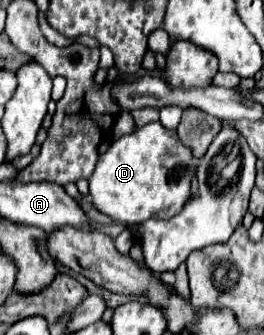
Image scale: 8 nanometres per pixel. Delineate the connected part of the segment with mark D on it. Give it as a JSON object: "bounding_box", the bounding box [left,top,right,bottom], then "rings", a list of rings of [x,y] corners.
{"bounding_box":[88,121,196,225],"rings":[[[158,121],[138,127],[130,135],[124,135],[108,147],[106,153],[98,157],[96,169],[88,179],[88,195],[96,211],[120,221],[124,225],[140,225],[148,219],[170,219],[184,207],[190,193],[190,181],[196,175],[196,159],[192,157],[190,149],[182,145],[174,129],[164,129]]]}

